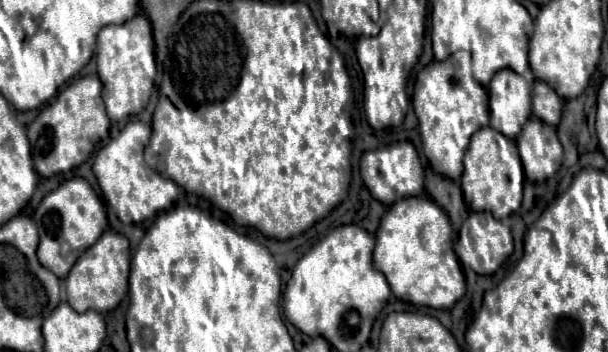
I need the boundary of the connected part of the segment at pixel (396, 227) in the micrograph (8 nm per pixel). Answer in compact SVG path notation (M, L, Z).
M429 196L401 198L381 218L375 234L375 268L385 274L391 292L409 304L449 310L465 294L465 276L451 244L447 212Z

